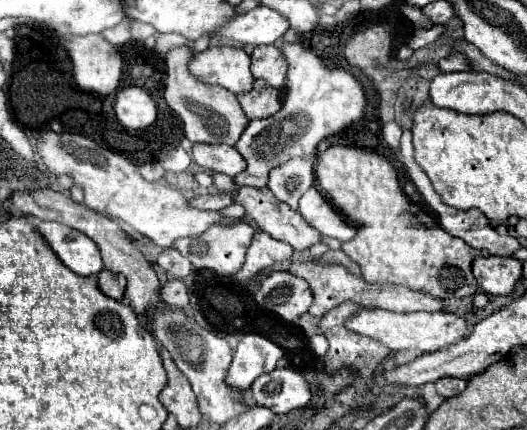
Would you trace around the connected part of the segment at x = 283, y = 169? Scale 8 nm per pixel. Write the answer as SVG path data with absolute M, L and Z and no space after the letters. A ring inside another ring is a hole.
M292 157L270 171L268 187L278 201L298 209L298 199L314 185L314 157Z

